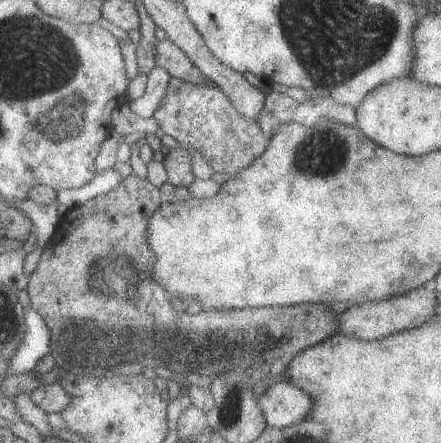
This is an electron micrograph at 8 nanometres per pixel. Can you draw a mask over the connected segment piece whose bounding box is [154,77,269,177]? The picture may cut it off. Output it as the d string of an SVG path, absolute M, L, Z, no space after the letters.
M172 77L168 93L154 117L166 134L182 145L198 150L213 172L229 177L250 167L269 146L259 122L243 116L230 96L211 79L199 85Z

